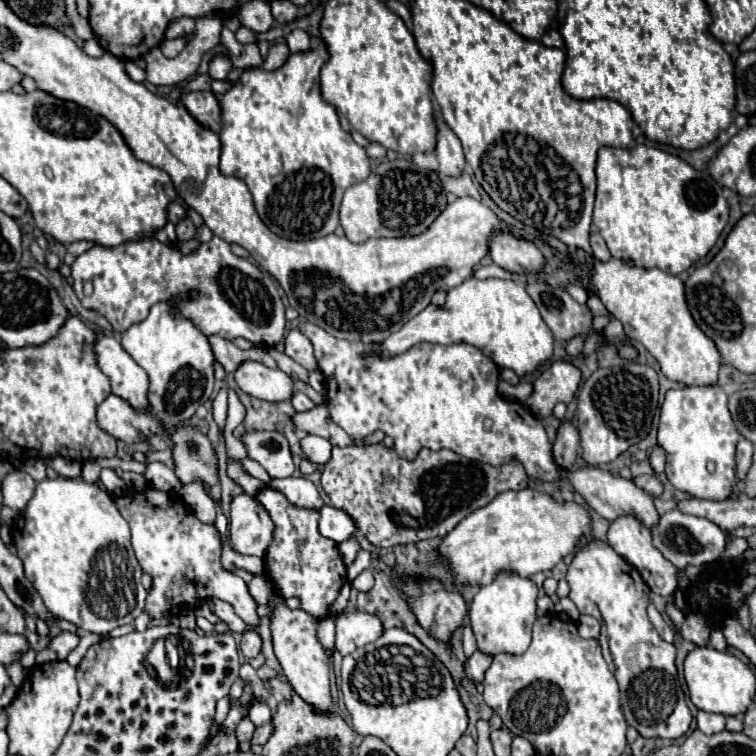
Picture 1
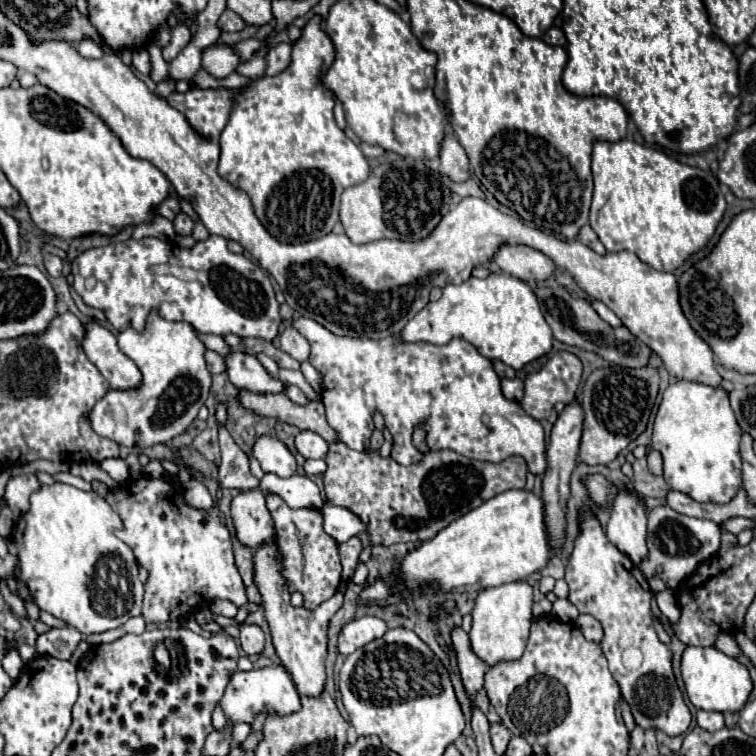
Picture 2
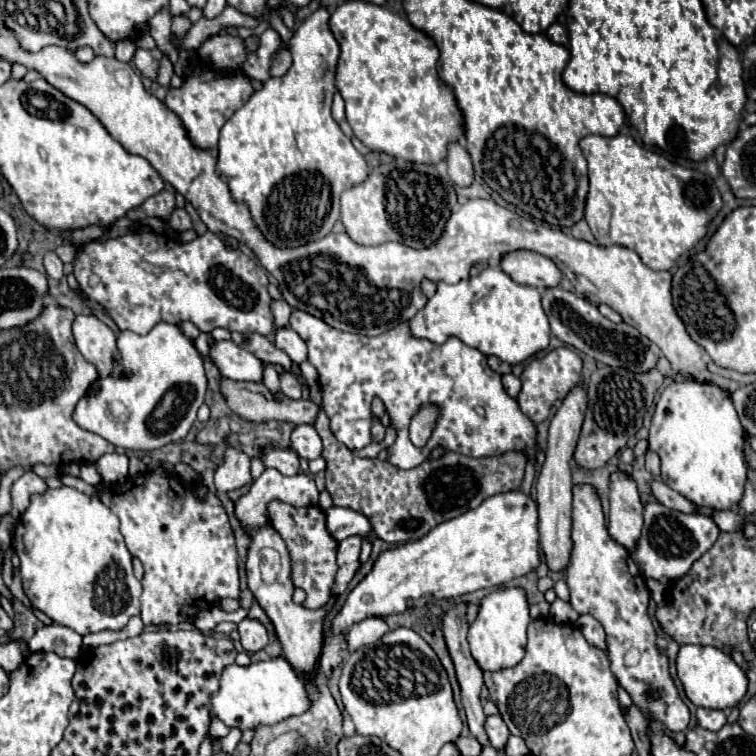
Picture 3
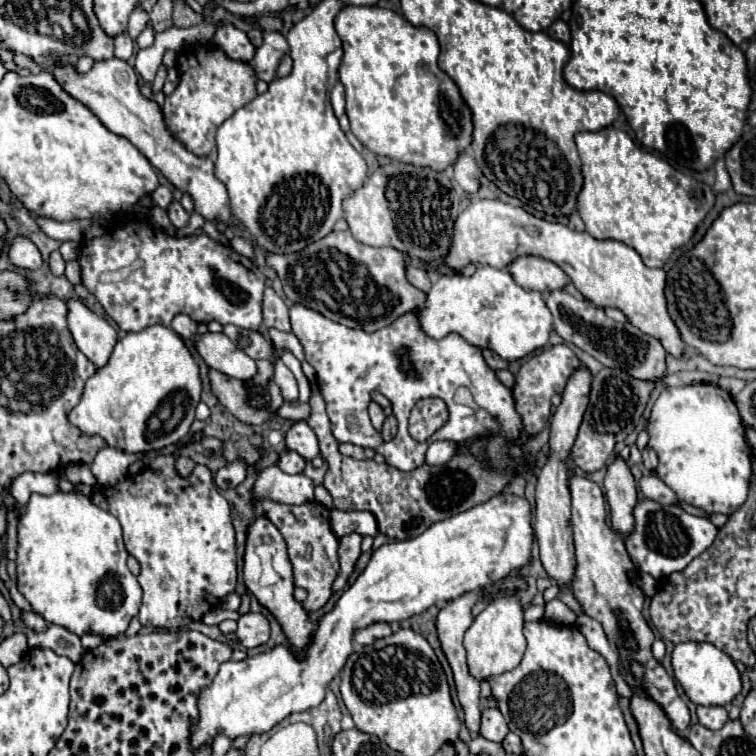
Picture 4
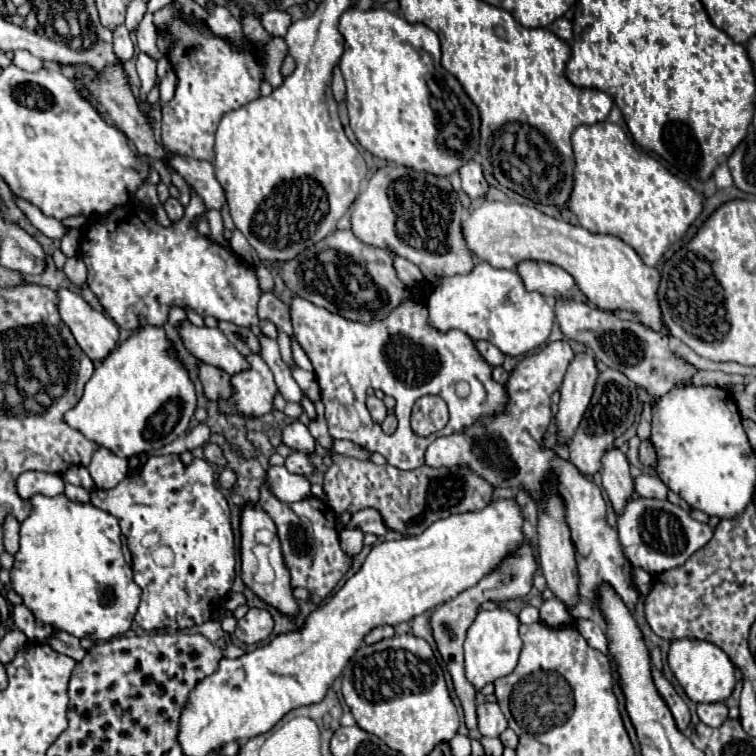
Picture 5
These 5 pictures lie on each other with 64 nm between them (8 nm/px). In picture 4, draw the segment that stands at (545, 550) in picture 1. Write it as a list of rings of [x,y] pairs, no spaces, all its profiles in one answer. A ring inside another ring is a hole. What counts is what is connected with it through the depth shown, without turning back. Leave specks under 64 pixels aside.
[[[502,492],[502,494],[496,494],[492,500],[478,504],[472,510],[466,510],[462,514],[450,516],[448,520],[432,524],[424,534],[416,538],[384,544],[372,554],[366,570],[356,578],[356,582],[344,590],[334,610],[320,618],[318,628],[314,632],[314,640],[308,646],[306,656],[302,660],[290,654],[288,646],[282,644],[270,652],[252,656],[244,662],[230,660],[220,666],[220,672],[214,678],[214,684],[204,688],[200,694],[200,722],[190,728],[192,730],[192,738],[190,738],[192,750],[198,750],[200,744],[212,744],[212,738],[218,732],[230,738],[236,738],[242,734],[252,736],[252,734],[268,732],[272,726],[282,722],[286,716],[294,712],[306,712],[318,706],[324,700],[326,686],[342,670],[346,658],[352,654],[352,632],[354,630],[374,624],[374,622],[396,622],[396,620],[410,618],[414,614],[424,612],[436,602],[450,602],[462,596],[464,592],[474,592],[478,588],[504,580],[512,574],[520,574],[524,568],[530,566],[532,542],[534,542],[534,526],[532,526],[530,502],[516,494]]]

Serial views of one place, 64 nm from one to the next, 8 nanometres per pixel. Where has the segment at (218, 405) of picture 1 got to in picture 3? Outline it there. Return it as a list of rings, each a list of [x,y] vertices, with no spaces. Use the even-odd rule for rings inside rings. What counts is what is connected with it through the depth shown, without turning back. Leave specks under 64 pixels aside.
[[[228,444],[224,462],[216,468],[216,490],[230,492],[230,490],[238,490],[250,482],[252,482],[250,458],[242,450]]]

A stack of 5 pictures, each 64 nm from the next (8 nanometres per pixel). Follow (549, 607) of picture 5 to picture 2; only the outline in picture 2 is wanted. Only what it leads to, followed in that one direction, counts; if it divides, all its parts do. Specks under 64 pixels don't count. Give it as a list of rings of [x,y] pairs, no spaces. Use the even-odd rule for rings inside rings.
[[[556,600],[554,602],[554,614],[558,616],[558,620],[562,620],[562,622],[576,622],[576,618],[578,618],[578,608],[570,602],[570,600]]]

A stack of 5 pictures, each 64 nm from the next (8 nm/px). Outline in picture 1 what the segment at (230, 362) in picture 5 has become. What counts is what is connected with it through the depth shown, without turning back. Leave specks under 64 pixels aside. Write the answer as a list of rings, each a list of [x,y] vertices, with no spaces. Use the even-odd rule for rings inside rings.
[[[244,362],[234,372],[234,378],[246,394],[268,402],[290,402],[296,392],[294,382],[286,372],[280,368],[266,368],[258,362]]]

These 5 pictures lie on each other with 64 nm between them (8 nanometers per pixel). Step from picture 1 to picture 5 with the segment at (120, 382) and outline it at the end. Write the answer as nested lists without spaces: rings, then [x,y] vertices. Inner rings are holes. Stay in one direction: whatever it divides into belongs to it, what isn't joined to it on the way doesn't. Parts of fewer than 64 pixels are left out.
[[[58,290],[58,298],[60,316],[72,330],[78,346],[92,362],[102,362],[118,344],[118,326],[114,320],[90,308],[82,296],[70,290]]]

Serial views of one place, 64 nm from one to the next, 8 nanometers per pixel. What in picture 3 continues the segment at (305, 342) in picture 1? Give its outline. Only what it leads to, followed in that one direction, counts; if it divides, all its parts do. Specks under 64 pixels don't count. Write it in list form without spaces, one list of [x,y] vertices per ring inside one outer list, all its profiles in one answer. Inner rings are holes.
[[[278,328],[274,332],[274,344],[284,350],[296,364],[304,362],[308,356],[308,346],[292,328]]]

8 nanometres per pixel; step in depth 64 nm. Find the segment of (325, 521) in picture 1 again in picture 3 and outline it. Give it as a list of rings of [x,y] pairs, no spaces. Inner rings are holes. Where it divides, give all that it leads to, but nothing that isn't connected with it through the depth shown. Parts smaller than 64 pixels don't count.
[[[332,506],[330,510],[326,510],[326,528],[338,542],[348,536],[366,536],[372,532],[372,526],[366,516],[340,506]]]

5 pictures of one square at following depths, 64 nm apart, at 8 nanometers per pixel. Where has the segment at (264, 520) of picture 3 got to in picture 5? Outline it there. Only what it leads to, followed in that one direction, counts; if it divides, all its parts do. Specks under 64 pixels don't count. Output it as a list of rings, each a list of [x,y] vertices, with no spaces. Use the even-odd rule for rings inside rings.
[[[270,466],[266,470],[264,484],[276,498],[288,504],[300,502],[312,496],[308,478],[292,474],[284,466]]]

